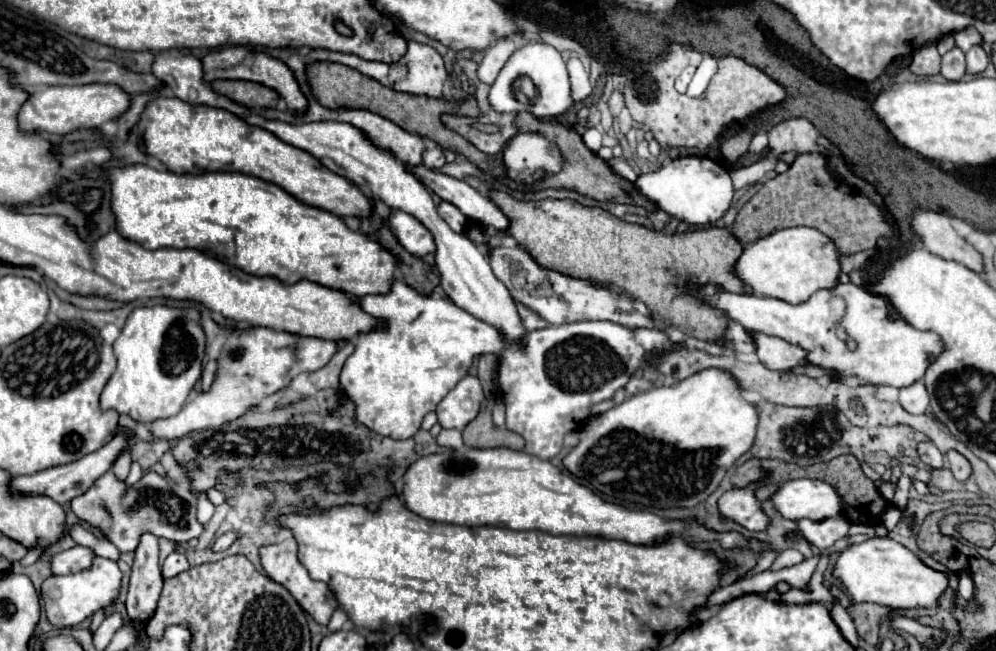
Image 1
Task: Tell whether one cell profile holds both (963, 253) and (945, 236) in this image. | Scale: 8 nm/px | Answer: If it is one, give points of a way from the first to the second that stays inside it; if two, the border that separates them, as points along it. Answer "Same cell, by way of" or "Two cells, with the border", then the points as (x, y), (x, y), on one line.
Same cell, by way of (951, 248)

